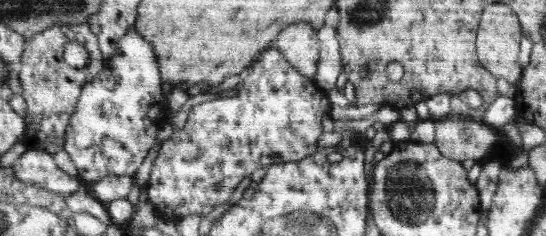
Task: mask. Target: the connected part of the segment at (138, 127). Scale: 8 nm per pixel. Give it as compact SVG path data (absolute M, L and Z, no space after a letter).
M134 26L127 30L125 36L121 36L115 54L105 61L104 67L105 69L97 73L91 82L82 86L77 106L65 130L63 151L71 160L76 170L75 174L88 185L109 175L135 175L143 160L147 158L147 152L153 148L157 132L165 123L168 114L167 94L161 91L163 85L153 48Z

